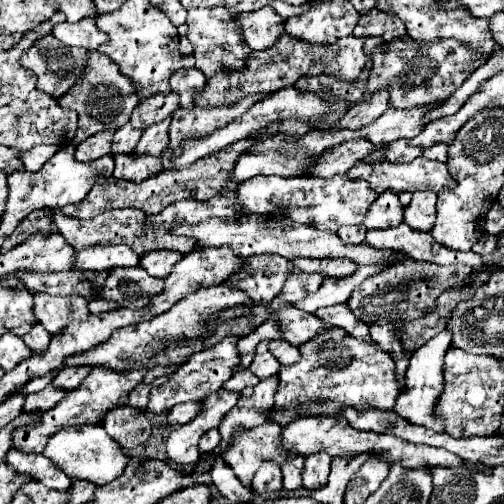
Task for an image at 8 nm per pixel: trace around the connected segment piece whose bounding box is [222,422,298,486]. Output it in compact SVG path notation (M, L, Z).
M266 422L252 430L236 432L234 442L222 454L222 460L234 470L236 478L244 486L250 486L258 464L262 464L264 460L272 460L282 466L296 456L298 454L280 448L280 426L274 422Z

